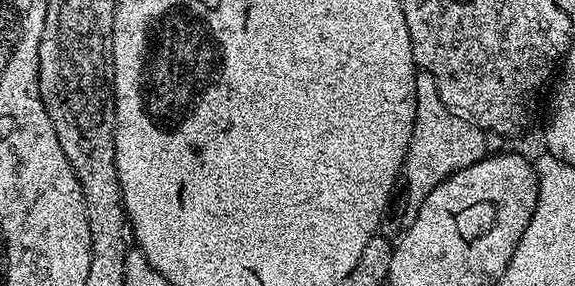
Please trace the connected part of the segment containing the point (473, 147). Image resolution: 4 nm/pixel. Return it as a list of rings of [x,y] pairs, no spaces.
[[[419,71],[416,78],[416,118],[410,144],[406,147],[404,165],[406,209],[402,212],[403,225],[409,226],[416,222],[418,208],[424,202],[424,198],[428,198],[428,194],[432,194],[436,186],[440,186],[440,182],[447,180],[454,172],[472,166],[487,155],[486,139],[488,136],[483,129],[471,126],[447,108],[430,73]]]

